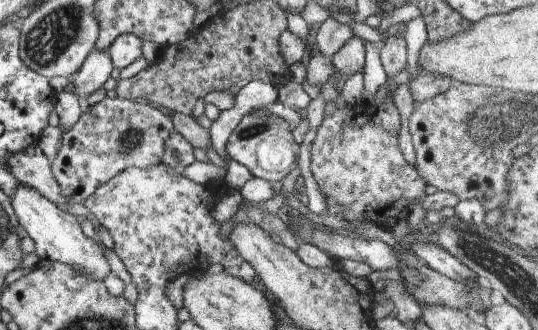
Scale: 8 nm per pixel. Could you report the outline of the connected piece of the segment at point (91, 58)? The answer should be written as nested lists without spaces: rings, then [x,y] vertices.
[[[93,48],[89,52],[89,56],[85,58],[85,62],[81,64],[81,68],[72,77],[71,83],[75,86],[74,94],[79,96],[81,105],[84,106],[87,98],[93,94],[93,92],[102,89],[103,85],[111,77],[111,72],[114,69],[111,56],[109,56],[108,50],[101,52]]]

